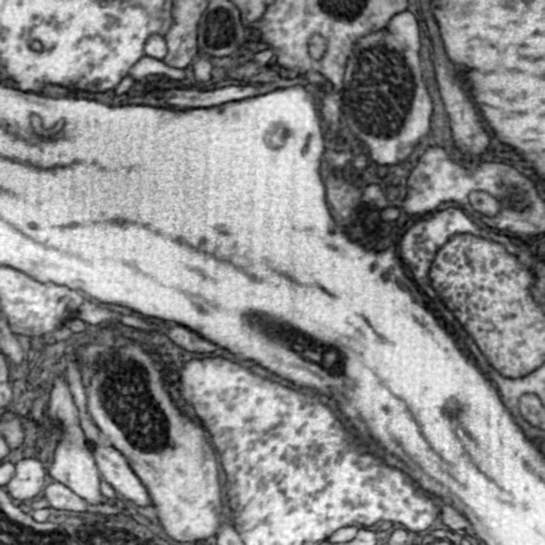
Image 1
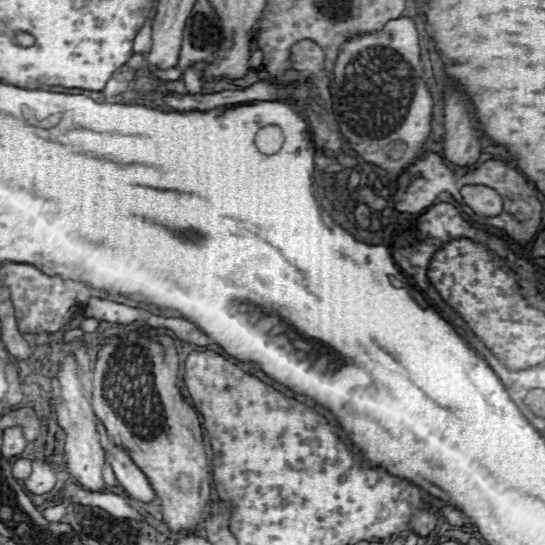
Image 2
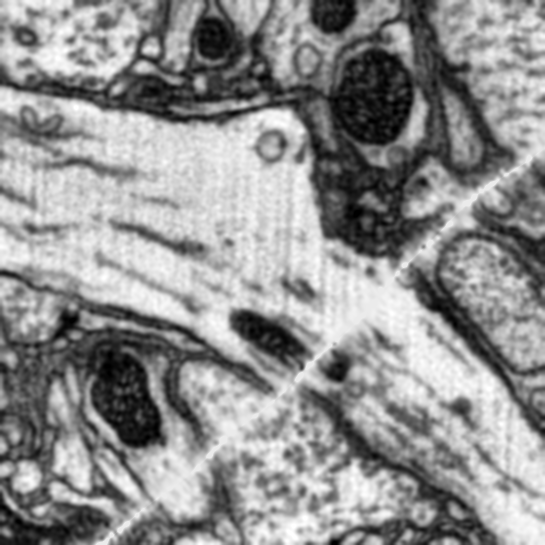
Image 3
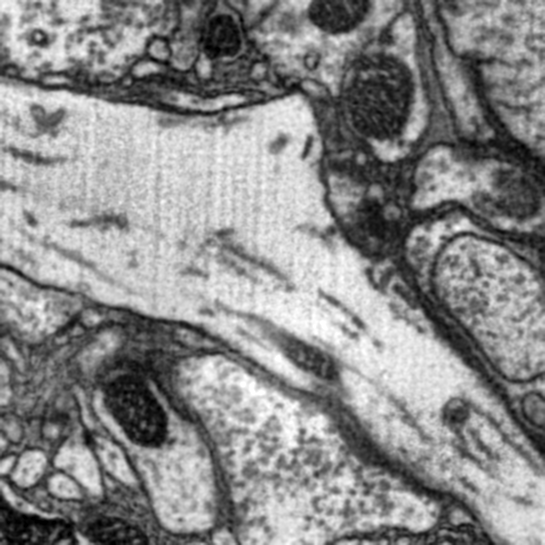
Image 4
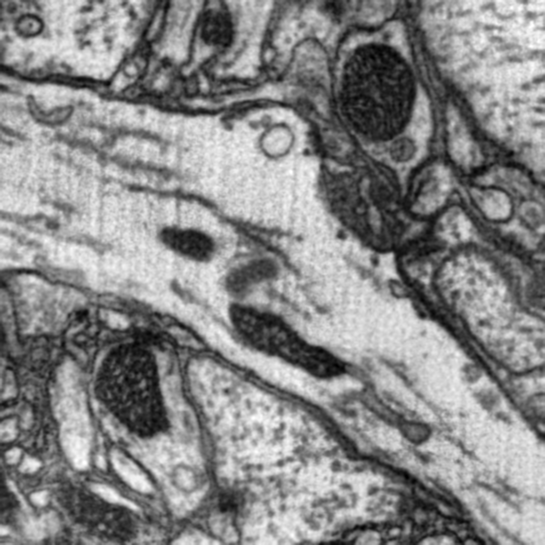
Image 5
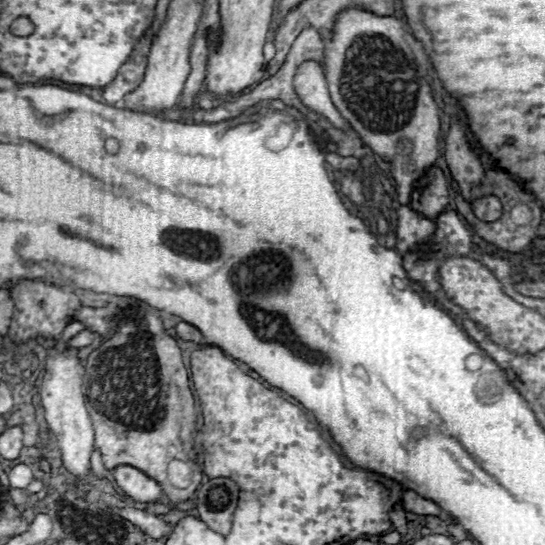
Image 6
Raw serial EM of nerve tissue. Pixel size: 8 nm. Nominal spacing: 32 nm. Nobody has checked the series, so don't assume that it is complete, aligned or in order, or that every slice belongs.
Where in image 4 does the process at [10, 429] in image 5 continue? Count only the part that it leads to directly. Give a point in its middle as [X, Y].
[0, 444]

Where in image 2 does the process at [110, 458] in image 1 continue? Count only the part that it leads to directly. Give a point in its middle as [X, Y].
[130, 477]

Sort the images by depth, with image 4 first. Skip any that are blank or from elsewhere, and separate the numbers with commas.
4, 1, 3, 2, 5, 6

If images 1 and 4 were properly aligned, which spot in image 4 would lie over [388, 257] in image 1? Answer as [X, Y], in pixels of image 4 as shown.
[389, 259]

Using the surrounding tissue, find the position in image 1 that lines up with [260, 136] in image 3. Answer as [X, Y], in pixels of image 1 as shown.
[264, 124]

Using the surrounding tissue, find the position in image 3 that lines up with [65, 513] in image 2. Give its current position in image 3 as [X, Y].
[51, 512]

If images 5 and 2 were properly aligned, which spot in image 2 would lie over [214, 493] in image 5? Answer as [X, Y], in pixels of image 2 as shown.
[210, 496]

